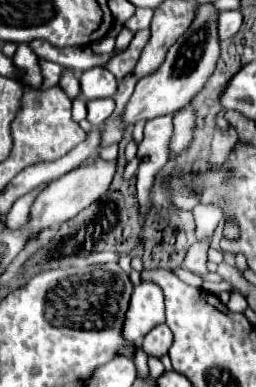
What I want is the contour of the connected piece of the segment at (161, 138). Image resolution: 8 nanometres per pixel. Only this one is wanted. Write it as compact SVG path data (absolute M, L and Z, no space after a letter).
M161 116L145 124L145 138L137 148L137 198L141 204L141 216L149 208L149 190L153 176L163 168L169 158L169 144L173 138L173 116Z

